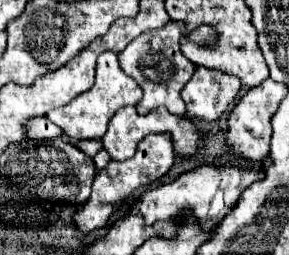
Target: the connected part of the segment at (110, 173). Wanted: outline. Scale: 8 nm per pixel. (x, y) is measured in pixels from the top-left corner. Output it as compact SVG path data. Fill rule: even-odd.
M150 134L146 136L140 146L138 152L124 162L116 162L112 160L104 170L96 172L96 180L92 184L92 196L86 204L82 204L76 214L72 216L76 228L82 234L90 234L92 230L104 228L108 224L108 220L114 216L114 212L128 200L128 196L140 188L140 186L148 186L156 180L160 180L164 174L168 174L170 166L174 162L174 152L170 146L170 138L166 134Z

